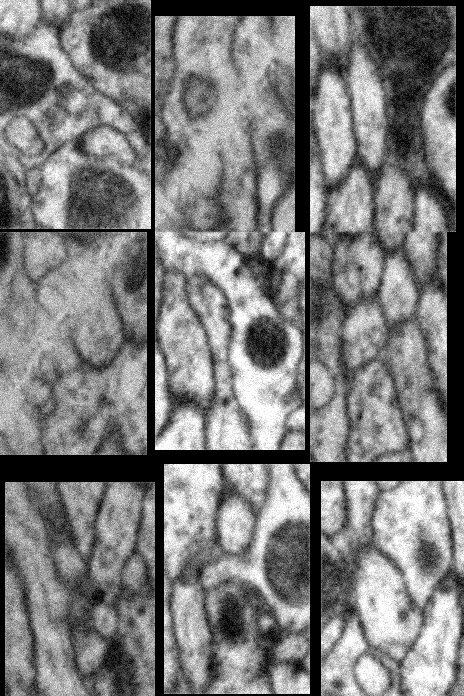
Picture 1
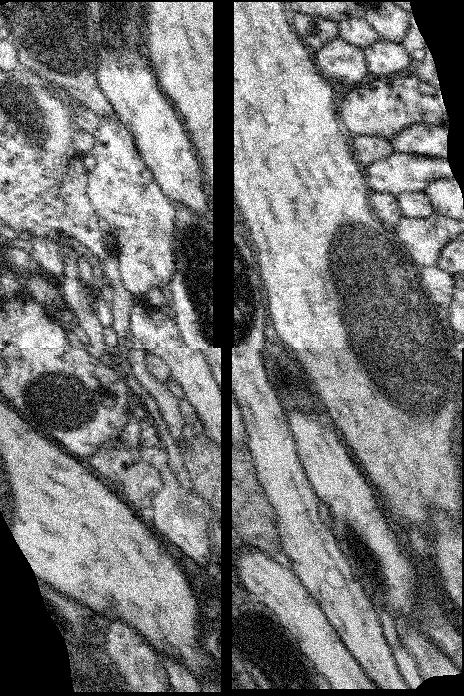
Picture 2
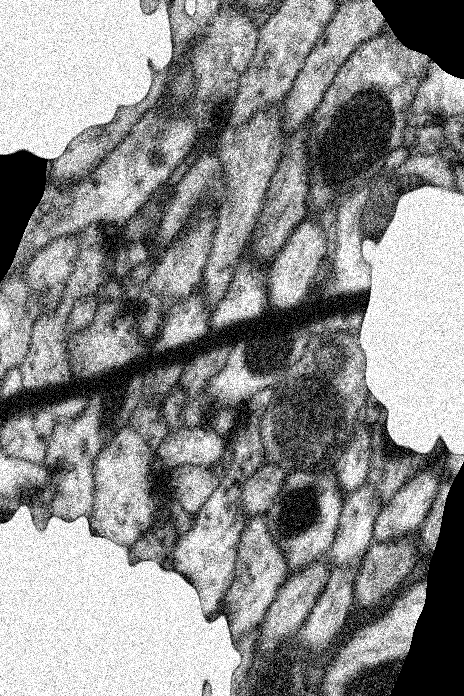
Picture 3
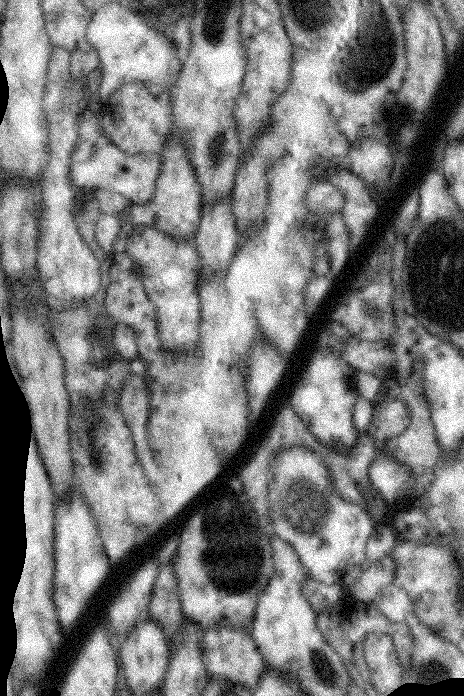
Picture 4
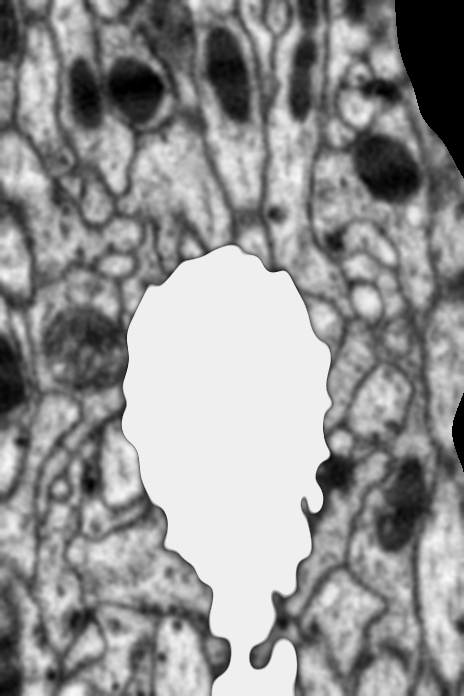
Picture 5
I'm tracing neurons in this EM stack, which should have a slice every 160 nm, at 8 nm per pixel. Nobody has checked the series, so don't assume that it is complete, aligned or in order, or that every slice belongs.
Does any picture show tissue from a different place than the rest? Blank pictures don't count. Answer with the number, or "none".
2

